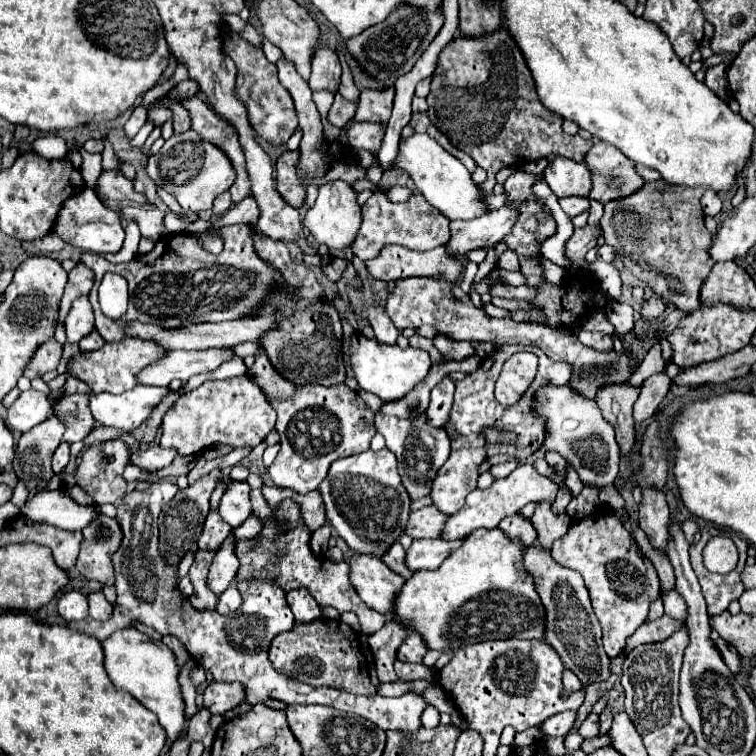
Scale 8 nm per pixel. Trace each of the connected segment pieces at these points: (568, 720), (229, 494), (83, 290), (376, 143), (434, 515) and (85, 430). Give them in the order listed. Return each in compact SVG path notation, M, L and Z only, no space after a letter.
M563 711L547 719L547 723L543 723L541 729L551 737L565 737L573 729L575 719L577 719L577 711Z
M245 481L231 483L229 489L225 491L221 505L219 505L219 515L235 529L239 527L249 515L251 515L251 501L249 501L249 485Z
M77 263L71 273L69 273L69 281L67 281L67 287L65 287L65 295L61 299L61 309L59 309L58 321L64 324L65 317L67 317L67 311L71 309L71 303L75 297L79 295L89 295L91 287L93 287L93 281L95 281L95 275L91 269L85 267L85 263Z
M353 123L347 131L349 145L353 149L367 149L379 151L381 141L385 135L385 123Z
M433 505L423 507L409 515L405 533L413 539L437 539L445 519L447 519L447 515L439 513L437 507L433 507Z
M61 395L57 399L57 415L65 423L65 435L63 441L69 445L75 441L83 441L95 427L93 415L87 407L89 397L87 395Z

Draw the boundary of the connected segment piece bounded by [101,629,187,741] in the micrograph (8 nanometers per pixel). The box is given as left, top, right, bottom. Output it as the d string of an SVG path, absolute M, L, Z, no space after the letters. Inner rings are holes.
M121 629L109 635L103 643L103 653L105 653L105 671L111 677L113 685L117 689L129 691L137 701L141 701L149 711L153 711L159 719L159 725L165 729L169 741L175 741L183 727L187 725L185 719L185 703L181 699L179 683L177 683L177 663L175 655L169 651L165 643L155 643L137 629Z

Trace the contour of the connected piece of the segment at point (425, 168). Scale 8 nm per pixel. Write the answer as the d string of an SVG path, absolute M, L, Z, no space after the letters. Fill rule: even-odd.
M415 133L399 141L399 167L411 175L415 187L423 193L423 197L449 219L473 219L487 213L485 205L481 203L483 193L473 183L471 173L463 167L459 159L447 153L429 135Z

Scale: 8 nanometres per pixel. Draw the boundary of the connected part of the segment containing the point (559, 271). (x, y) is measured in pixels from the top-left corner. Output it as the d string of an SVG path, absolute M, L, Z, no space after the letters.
M542 255L539 256L539 261L543 265L544 275L543 279L552 285L563 285L566 278L566 270L551 263L548 259L545 259Z

